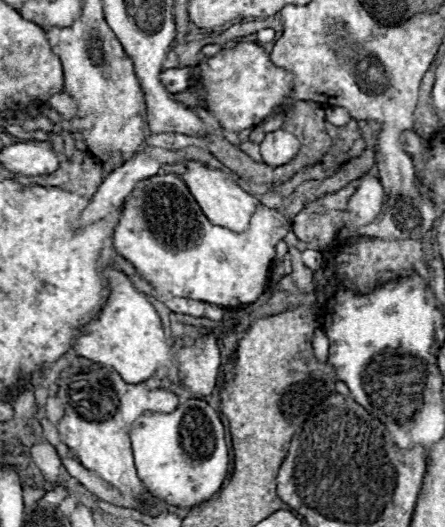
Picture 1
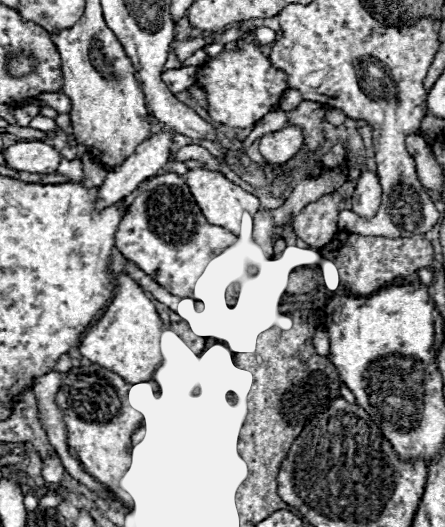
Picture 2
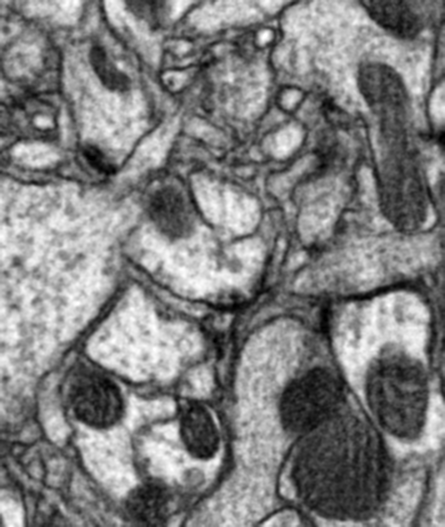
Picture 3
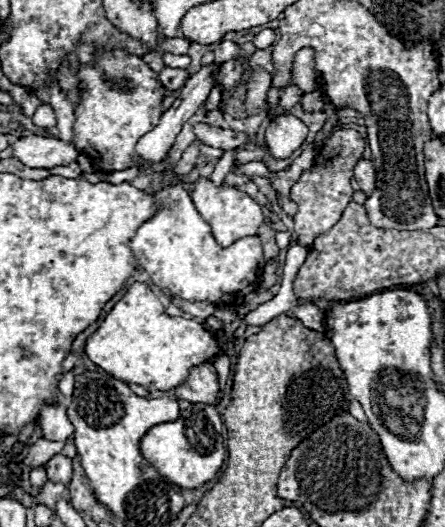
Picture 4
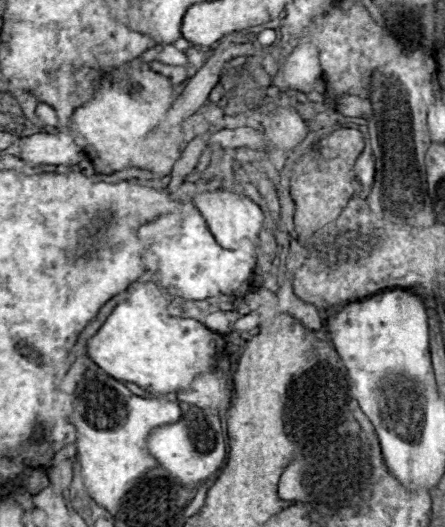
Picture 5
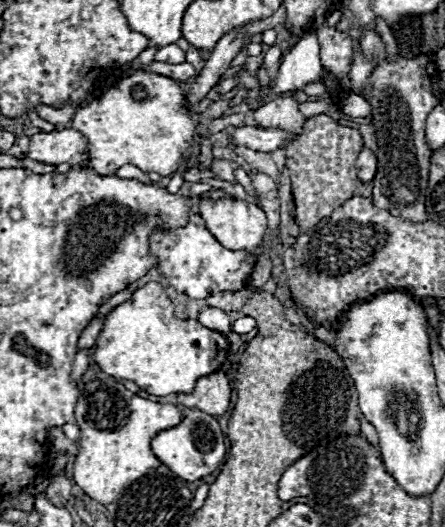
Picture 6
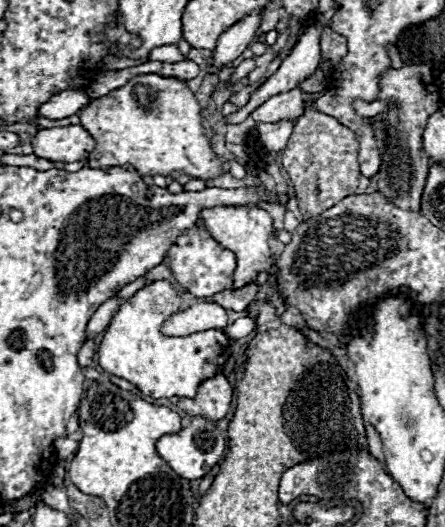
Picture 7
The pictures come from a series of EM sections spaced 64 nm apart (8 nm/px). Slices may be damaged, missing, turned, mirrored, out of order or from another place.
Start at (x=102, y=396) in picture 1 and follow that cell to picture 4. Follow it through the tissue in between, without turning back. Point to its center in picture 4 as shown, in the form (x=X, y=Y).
(x=110, y=420)

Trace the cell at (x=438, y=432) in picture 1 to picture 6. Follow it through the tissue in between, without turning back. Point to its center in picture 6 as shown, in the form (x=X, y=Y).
(x=385, y=344)

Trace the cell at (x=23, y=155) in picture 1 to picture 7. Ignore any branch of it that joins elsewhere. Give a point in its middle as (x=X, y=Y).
(x=71, y=144)

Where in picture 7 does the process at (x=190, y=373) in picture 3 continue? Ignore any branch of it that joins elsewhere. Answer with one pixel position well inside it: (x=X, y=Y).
(x=214, y=401)

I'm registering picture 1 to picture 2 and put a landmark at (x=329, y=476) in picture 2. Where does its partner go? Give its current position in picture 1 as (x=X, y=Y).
(x=329, y=476)

